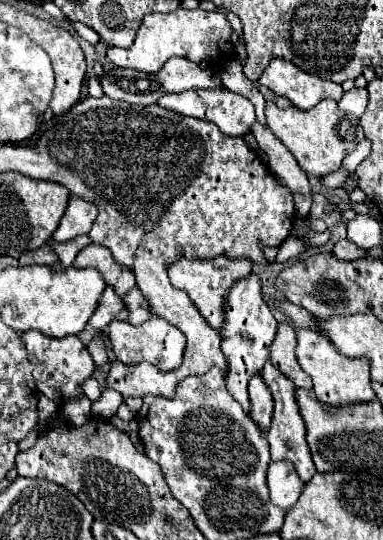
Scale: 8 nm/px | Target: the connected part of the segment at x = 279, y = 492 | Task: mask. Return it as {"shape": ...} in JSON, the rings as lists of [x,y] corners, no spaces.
{"shape":[[[288,461],[270,463],[268,467],[268,489],[274,505],[288,511],[300,497],[304,489],[304,481],[296,475],[296,467]]]}

